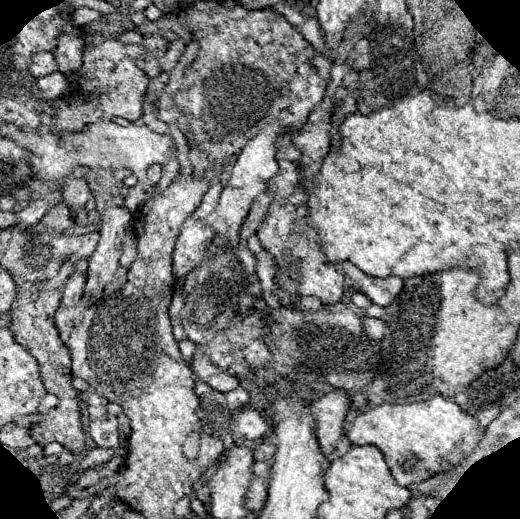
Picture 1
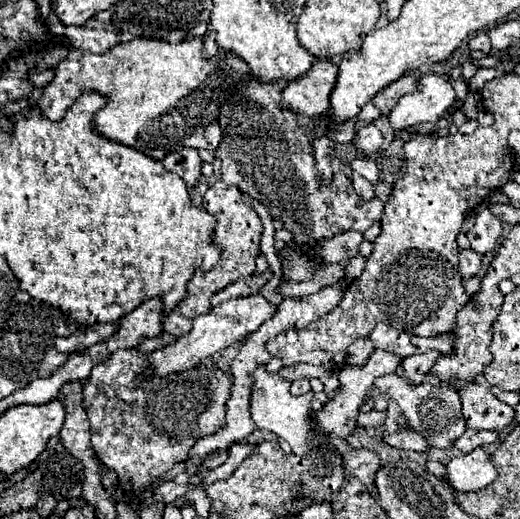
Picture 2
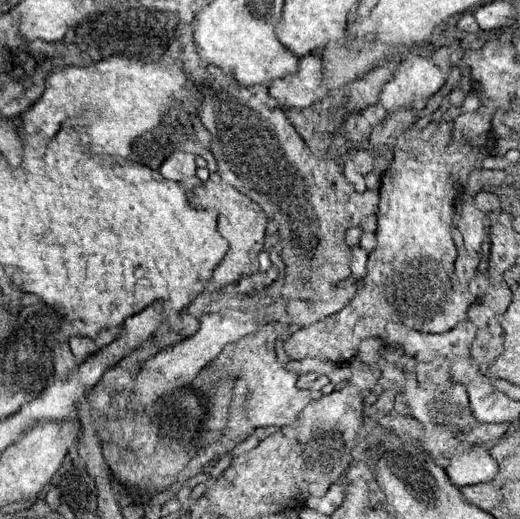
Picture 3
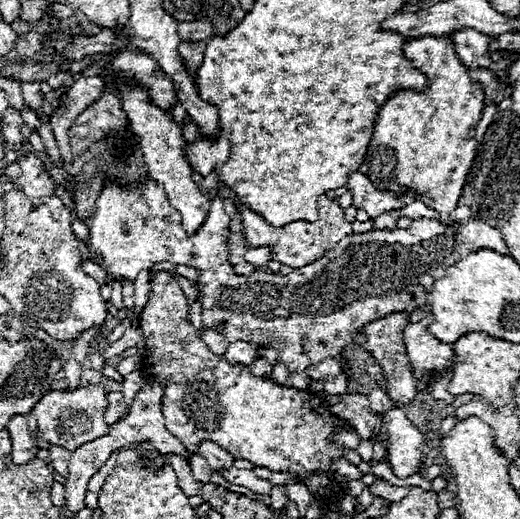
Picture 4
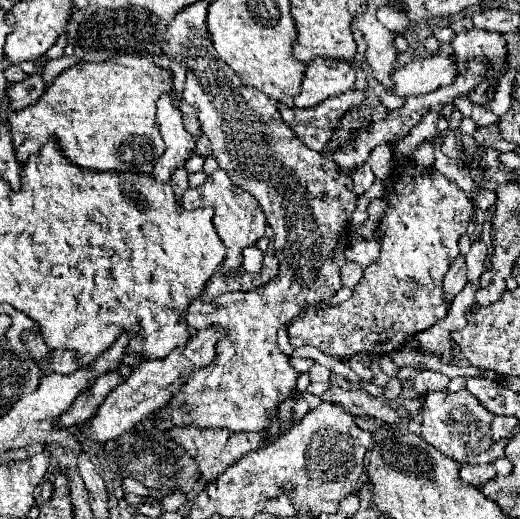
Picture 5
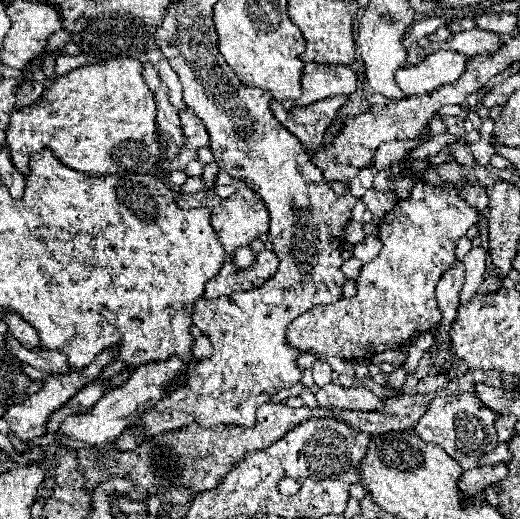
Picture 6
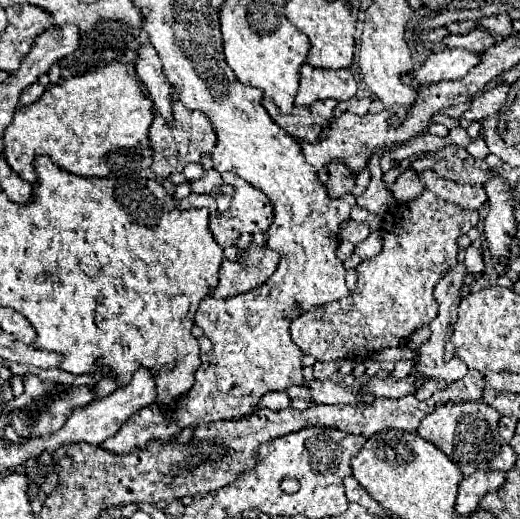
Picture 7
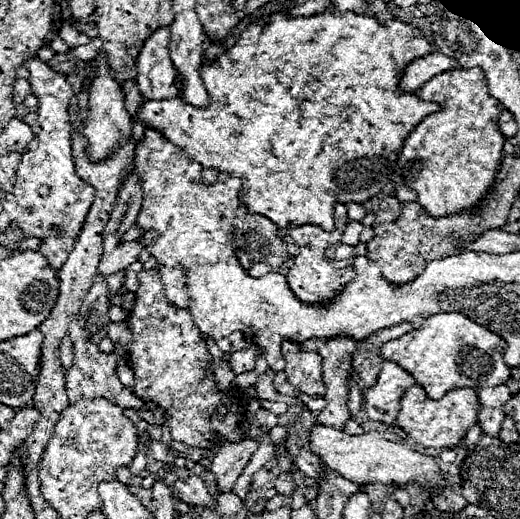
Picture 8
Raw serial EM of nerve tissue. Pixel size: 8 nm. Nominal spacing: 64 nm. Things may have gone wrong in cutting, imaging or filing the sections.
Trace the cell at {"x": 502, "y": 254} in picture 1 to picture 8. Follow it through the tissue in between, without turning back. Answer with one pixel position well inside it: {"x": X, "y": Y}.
{"x": 305, "y": 113}

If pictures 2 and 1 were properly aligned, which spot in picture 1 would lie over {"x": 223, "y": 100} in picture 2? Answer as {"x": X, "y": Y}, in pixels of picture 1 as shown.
{"x": 394, "y": 358}

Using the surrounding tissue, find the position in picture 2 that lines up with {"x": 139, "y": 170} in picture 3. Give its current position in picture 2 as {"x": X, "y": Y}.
{"x": 140, "y": 162}

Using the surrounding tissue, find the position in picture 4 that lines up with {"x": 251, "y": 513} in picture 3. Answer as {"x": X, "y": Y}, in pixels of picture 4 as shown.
{"x": 8, "y": 215}

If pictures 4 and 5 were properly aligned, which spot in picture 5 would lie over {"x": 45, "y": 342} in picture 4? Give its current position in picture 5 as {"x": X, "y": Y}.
{"x": 376, "y": 453}

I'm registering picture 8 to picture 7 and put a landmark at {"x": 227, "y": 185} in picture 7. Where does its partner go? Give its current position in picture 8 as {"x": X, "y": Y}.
{"x": 342, "y": 262}

